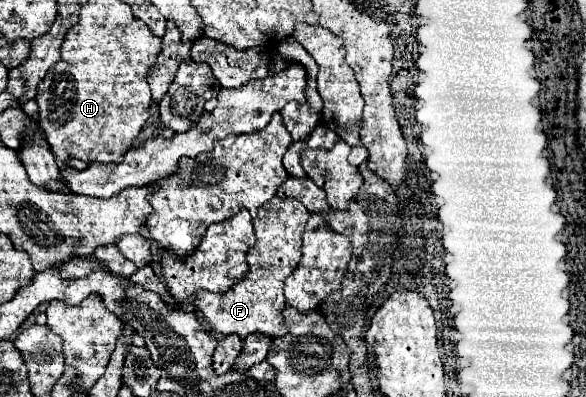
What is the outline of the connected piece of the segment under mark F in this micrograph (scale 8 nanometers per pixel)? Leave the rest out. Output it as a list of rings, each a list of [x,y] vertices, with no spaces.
[[[274,196],[270,202],[260,206],[258,216],[254,218],[254,232],[256,232],[256,246],[248,252],[248,276],[238,282],[226,294],[212,294],[212,292],[196,292],[196,308],[202,312],[204,320],[210,324],[212,330],[228,336],[238,334],[246,338],[248,334],[260,332],[270,338],[284,336],[284,308],[286,298],[282,294],[284,280],[296,270],[302,258],[302,232],[304,224],[310,218],[310,212],[304,204],[294,198],[280,198]]]

